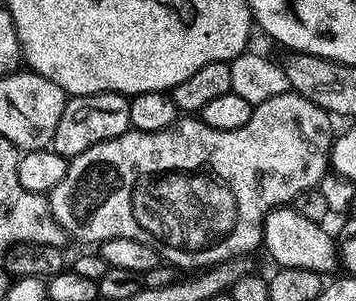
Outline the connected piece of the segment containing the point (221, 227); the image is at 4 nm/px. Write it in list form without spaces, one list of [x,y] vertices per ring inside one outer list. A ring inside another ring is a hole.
[[[287,92],[273,96],[265,103],[253,105],[252,115],[242,128],[230,128],[230,132],[222,132],[218,128],[210,128],[210,124],[201,122],[196,116],[177,117],[175,124],[170,128],[162,128],[158,132],[142,132],[141,130],[128,129],[122,136],[114,136],[114,140],[106,140],[102,144],[94,144],[94,148],[86,148],[86,152],[69,161],[66,176],[55,186],[50,195],[52,215],[54,220],[68,233],[69,239],[80,242],[93,242],[99,244],[106,240],[114,240],[118,236],[126,236],[130,240],[142,240],[142,244],[150,244],[160,253],[165,263],[177,268],[183,266],[196,266],[194,268],[207,268],[218,262],[231,262],[239,259],[240,254],[248,254],[255,246],[259,247],[264,240],[264,221],[270,211],[281,206],[286,206],[298,196],[298,192],[315,190],[321,185],[324,173],[329,173],[332,160],[332,134],[333,115],[327,110],[318,108],[301,94]]]

